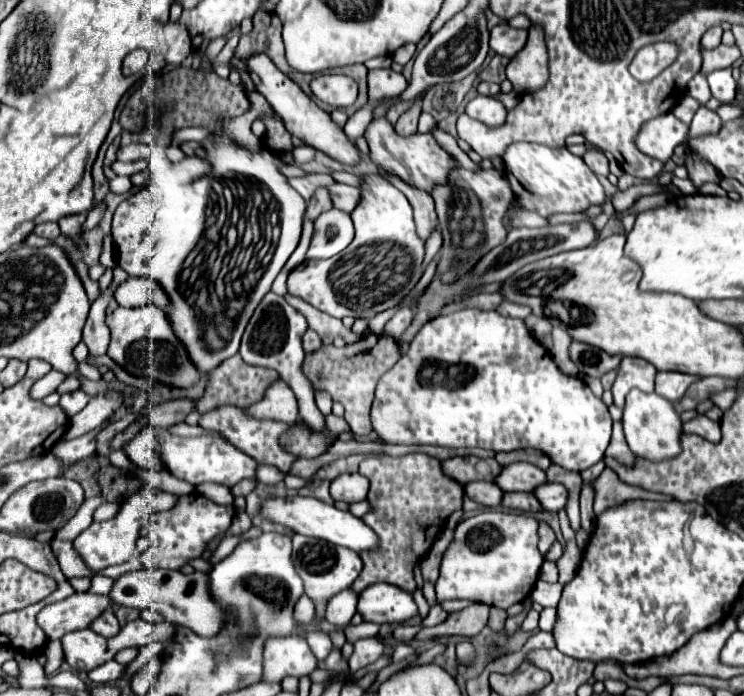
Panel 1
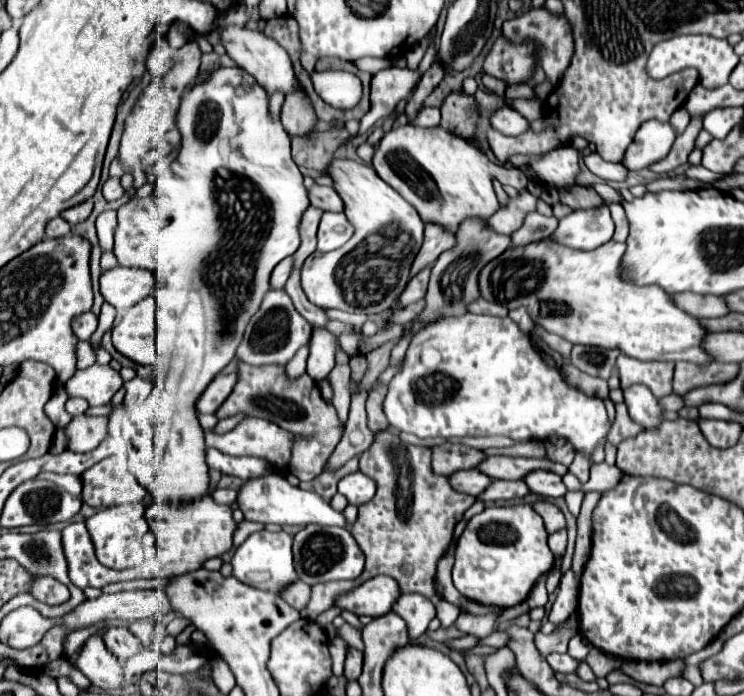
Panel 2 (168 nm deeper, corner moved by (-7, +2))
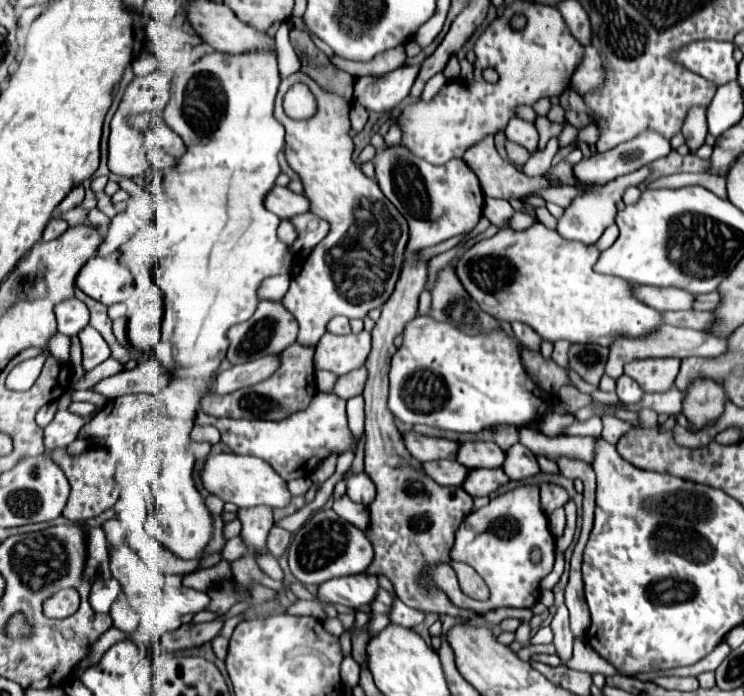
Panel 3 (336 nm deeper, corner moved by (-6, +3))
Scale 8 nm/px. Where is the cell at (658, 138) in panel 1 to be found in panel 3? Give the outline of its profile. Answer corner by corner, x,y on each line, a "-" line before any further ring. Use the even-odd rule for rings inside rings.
646,130
646,132
638,134
636,138
632,138
628,142
622,142
622,144
618,144
616,148
612,148
612,150
608,150
604,154
594,154
592,158
582,160
580,164
574,166
574,174
576,174
576,178
580,182
602,186
602,184
606,184
606,182
610,182
610,180
614,180
618,176
624,176
628,172
634,172
634,170
658,160
658,158
668,156
670,150
672,150
672,146
670,146
668,138
662,138
662,134
658,134
654,130

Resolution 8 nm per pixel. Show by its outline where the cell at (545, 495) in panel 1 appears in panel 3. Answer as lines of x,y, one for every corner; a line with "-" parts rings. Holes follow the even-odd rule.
514,444
506,452
506,462
504,462
502,470
508,474
510,480
524,480
524,478
532,478
532,476
540,474
540,466
538,466
536,458
522,444

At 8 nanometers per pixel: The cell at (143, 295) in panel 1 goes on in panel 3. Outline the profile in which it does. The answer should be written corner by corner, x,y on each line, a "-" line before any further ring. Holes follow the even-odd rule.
94,256
80,270
76,286
82,288
90,298
112,306
130,300
134,296
136,282
132,272
120,262

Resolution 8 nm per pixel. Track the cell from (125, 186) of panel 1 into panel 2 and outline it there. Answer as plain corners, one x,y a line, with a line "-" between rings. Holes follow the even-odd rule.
109,177
107,181
105,181
105,185
103,185
103,197
107,199
107,201
115,201
115,199
119,199
123,195
123,187
119,185
119,177

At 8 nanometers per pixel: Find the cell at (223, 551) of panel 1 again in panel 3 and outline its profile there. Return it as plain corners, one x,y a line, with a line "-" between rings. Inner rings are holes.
216,454
206,460
204,472
202,472
204,488
222,498
224,502
232,502
238,508
250,508
250,506
270,506
272,510
286,508
292,502
292,494
286,486
286,482
272,470
268,462
262,462
254,456
236,456
236,454

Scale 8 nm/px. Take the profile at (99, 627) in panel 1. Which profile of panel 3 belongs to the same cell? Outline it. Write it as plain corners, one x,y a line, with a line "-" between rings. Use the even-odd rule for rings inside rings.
124,638
120,642
116,642
100,660
100,668
112,674
124,674
128,670
132,670
132,666
136,666
140,660
140,652
138,646
130,640

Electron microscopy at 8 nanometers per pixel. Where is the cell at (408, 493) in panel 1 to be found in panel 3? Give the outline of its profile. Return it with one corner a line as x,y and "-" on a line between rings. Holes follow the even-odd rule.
408,252
402,274
398,278
398,286
394,294
388,298
388,302
382,306
382,314
372,330
372,352
366,360
368,380
362,392
366,402
364,472
376,484
376,498
368,506
370,524
366,530
366,536
374,546
374,560
368,566
366,574
386,576
392,582
396,596
410,608
472,620
476,618
476,614
470,614
470,610
458,610
458,606
450,606
450,600
446,598
446,594
442,594
442,590
434,590
434,586
422,582
428,566
450,562
454,534
464,516
470,514
472,498
458,486
448,488
436,484
422,470
422,464
414,462
414,458
406,450
400,430
394,424
394,416
386,406
390,358
398,350
394,346
394,336
402,334
406,322
416,318
418,296
424,290
426,282
428,262
418,258
418,252

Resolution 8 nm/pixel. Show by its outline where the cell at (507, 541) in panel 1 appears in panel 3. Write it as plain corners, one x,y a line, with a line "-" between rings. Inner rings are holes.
520,486
506,494
498,494
490,500
488,506
470,512
456,532
456,542
450,550
450,558
472,566
490,588
490,598
486,602
472,600
460,590
456,572
450,564
436,566
432,570
432,580
448,594
456,606
470,608
476,614
484,614
502,606
532,608
540,596
540,580
554,566
554,536
548,528
548,518
540,508
538,486
-
534,546
544,548
544,562
540,564
530,562
530,548

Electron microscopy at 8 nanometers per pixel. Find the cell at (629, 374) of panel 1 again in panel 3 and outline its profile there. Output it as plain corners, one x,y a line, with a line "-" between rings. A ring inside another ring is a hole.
646,358
626,364
624,374
634,378
644,392
666,392
674,386
678,368
678,358

